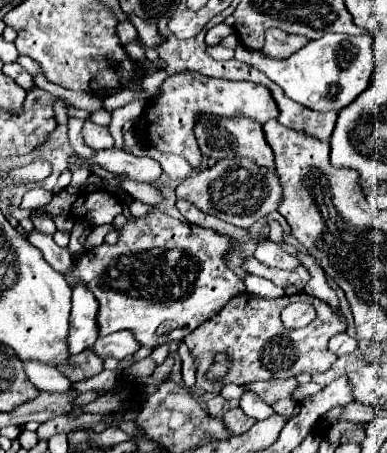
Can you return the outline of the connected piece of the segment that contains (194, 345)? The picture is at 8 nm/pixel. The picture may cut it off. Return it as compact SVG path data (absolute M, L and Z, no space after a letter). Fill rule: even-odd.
M244 293L242 297L234 297L222 313L214 315L206 325L200 325L194 329L190 335L184 337L184 343L188 345L192 357L196 359L198 371L196 371L196 387L218 395L220 389L228 383L236 385L248 385L254 381L270 381L270 379L288 379L296 377L300 373L324 373L328 371L338 357L328 351L328 341L330 337L344 333L346 331L346 319L336 315L324 301L306 295L306 293L296 293L296 295L284 295L278 299L262 299L250 293ZM296 301L308 301L314 303L318 315L316 319L304 327L304 329L284 329L280 321L280 311ZM216 353L228 353L232 357L232 371L218 383L208 383L206 381L206 371L214 361Z

